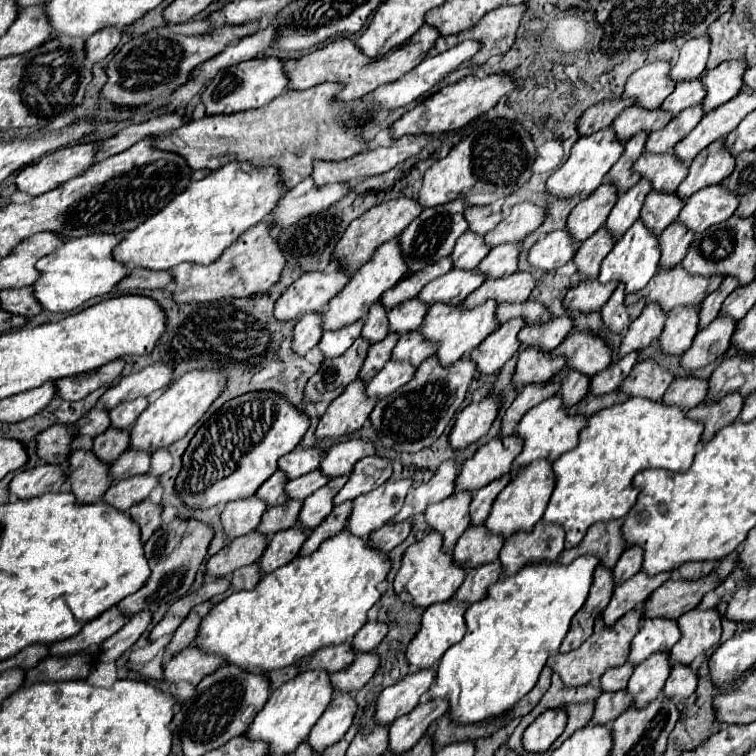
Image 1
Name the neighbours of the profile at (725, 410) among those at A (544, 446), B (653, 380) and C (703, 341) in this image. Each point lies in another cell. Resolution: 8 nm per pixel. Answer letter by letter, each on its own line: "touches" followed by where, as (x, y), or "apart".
A: apart
B: apart
C: apart

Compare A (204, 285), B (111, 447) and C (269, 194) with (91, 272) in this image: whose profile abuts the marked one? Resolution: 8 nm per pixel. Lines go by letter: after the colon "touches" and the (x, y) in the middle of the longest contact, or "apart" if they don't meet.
A: apart
B: apart
C: touches (113, 256)

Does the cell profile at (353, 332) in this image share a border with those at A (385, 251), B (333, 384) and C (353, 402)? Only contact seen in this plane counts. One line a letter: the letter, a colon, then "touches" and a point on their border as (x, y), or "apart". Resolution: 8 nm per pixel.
A: touches (344, 325)
B: touches (345, 350)
C: apart

